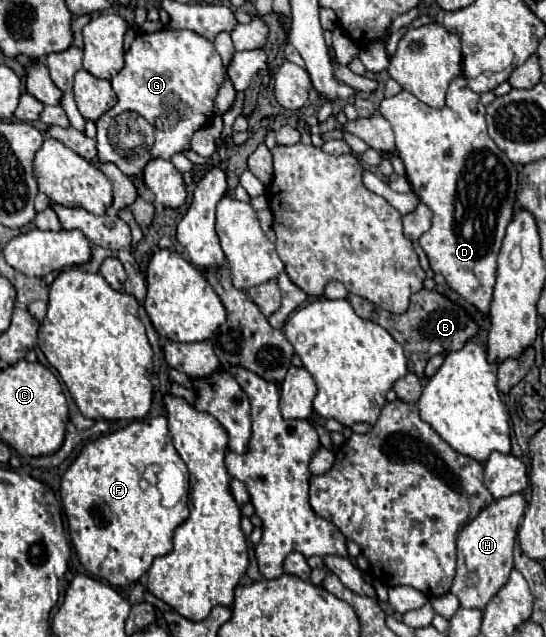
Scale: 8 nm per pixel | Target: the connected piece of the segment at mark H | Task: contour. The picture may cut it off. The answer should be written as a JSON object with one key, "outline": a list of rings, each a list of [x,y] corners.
{"outline":[[[512,494],[494,500],[490,506],[480,510],[480,514],[460,532],[458,536],[458,566],[450,592],[460,600],[462,608],[484,608],[492,596],[508,582],[512,564],[512,550],[516,542],[518,522],[524,514],[526,500],[522,494]]]}

